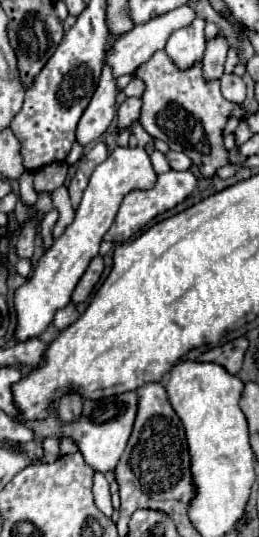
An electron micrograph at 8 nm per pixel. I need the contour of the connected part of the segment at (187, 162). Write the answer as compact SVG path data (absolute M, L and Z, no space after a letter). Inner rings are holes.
M168 152L166 154L166 160L168 160L168 164L174 168L174 170L188 170L194 162L186 156L186 154L182 154L182 152Z

